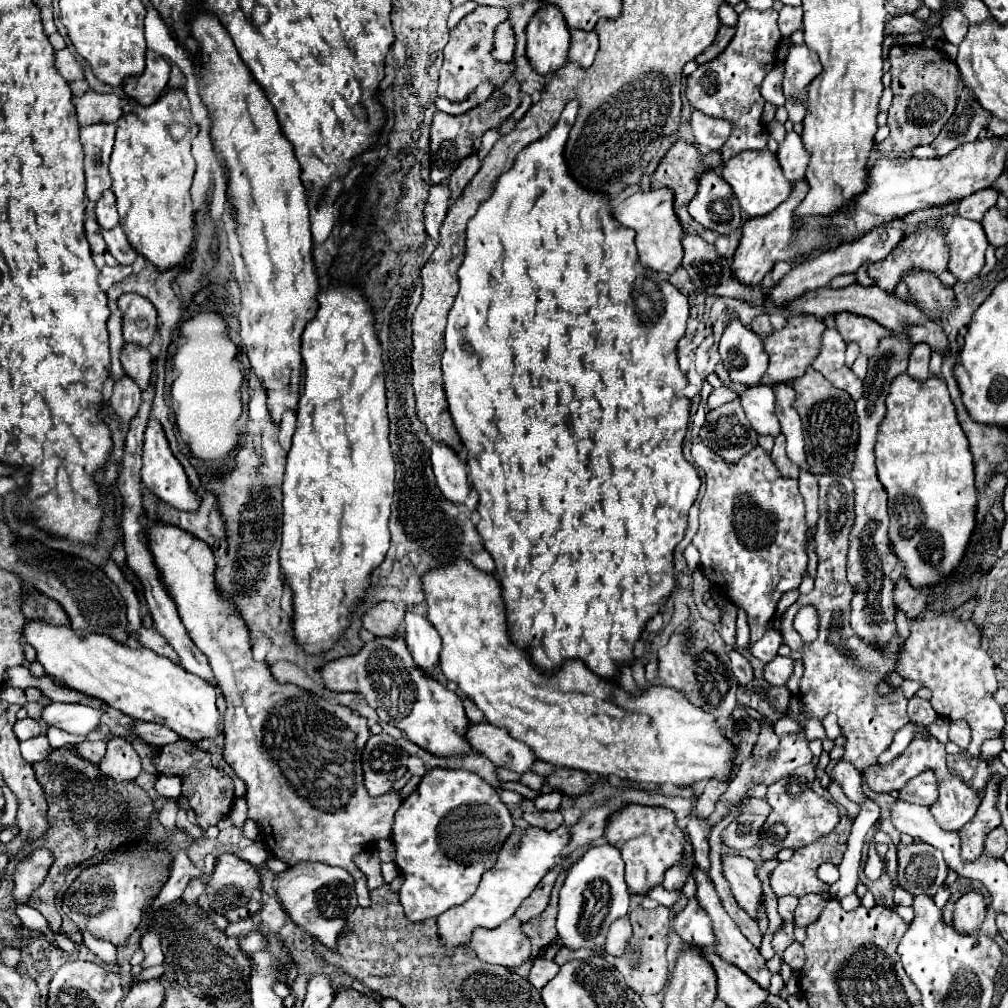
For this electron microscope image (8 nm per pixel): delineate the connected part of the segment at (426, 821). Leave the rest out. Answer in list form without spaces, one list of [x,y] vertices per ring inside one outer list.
[[[435,768],[423,776],[417,790],[407,796],[393,822],[391,842],[395,844],[395,866],[403,874],[403,886],[399,890],[399,902],[405,916],[411,922],[423,922],[429,918],[439,918],[453,906],[469,900],[487,868],[493,868],[503,840],[513,830],[513,820],[507,806],[501,802],[499,792],[489,786],[483,778],[467,770]]]

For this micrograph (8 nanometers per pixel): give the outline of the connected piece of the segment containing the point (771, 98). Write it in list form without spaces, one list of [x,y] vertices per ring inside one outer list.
[[[775,66],[767,74],[767,78],[763,80],[763,86],[761,86],[761,96],[765,98],[765,102],[769,102],[769,104],[773,104],[777,108],[785,104],[785,96],[783,96],[781,84],[783,84],[783,68]]]

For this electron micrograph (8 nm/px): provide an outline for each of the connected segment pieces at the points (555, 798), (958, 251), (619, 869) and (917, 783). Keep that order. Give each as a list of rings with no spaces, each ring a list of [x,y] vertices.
[[[547,792],[535,800],[535,808],[537,810],[557,810],[561,798],[563,798],[563,794],[559,794],[559,792]]]
[[[955,216],[953,224],[947,228],[947,244],[951,254],[949,272],[953,272],[961,282],[977,278],[985,264],[985,250],[989,246],[983,226]]]
[[[603,842],[587,850],[581,860],[567,870],[565,884],[559,892],[557,914],[557,934],[565,948],[603,948],[611,922],[629,912],[629,892],[623,880],[623,866],[621,854],[611,844]]]
[[[931,770],[911,778],[905,788],[899,790],[899,800],[919,806],[931,806],[937,800],[937,780]]]

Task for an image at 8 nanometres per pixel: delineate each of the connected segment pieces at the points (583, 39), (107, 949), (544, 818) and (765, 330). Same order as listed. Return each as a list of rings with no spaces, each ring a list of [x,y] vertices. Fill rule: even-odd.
[[[571,30],[571,50],[569,50],[569,62],[579,62],[583,68],[589,68],[595,60],[595,54],[599,50],[599,38],[597,32],[583,32],[583,30]]]
[[[81,930],[81,934],[83,934],[83,944],[85,944],[91,952],[95,952],[105,964],[111,964],[111,962],[117,960],[117,956],[115,956],[115,946],[113,946],[111,942],[97,940],[97,938],[93,938],[87,930]]]
[[[523,800],[521,808],[523,808],[523,818],[531,826],[539,826],[539,828],[545,828],[547,832],[551,832],[563,824],[561,812],[537,812],[533,808],[533,800]]]
[[[761,314],[761,316],[757,316],[753,322],[751,322],[751,330],[755,330],[755,334],[757,336],[769,336],[771,332],[773,332],[773,328],[771,328],[771,322],[769,322],[769,316],[767,314]]]

